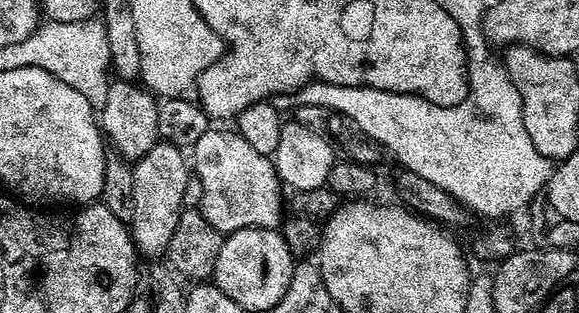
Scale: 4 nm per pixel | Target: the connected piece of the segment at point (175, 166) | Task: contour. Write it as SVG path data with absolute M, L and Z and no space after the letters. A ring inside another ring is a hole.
M157 143L142 158L133 162L134 220L129 226L129 231L134 239L135 249L143 258L161 258L172 239L172 231L176 231L178 215L183 210L181 199L184 196L184 186L192 175L188 168L187 154L185 157L182 153L185 152L177 145Z

